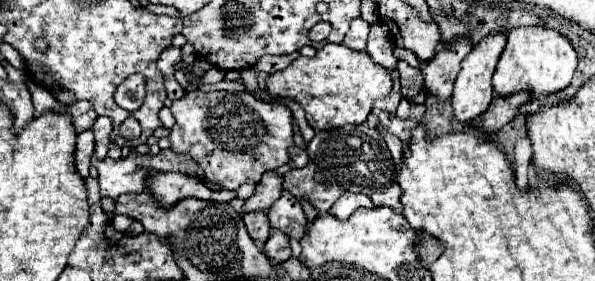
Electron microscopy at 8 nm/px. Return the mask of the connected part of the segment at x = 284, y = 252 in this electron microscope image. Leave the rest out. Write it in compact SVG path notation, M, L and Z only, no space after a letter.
M273 231L271 237L267 239L267 243L263 245L263 251L265 251L267 257L271 257L277 263L287 261L291 257L291 249L289 249L287 235L283 235L281 231Z

